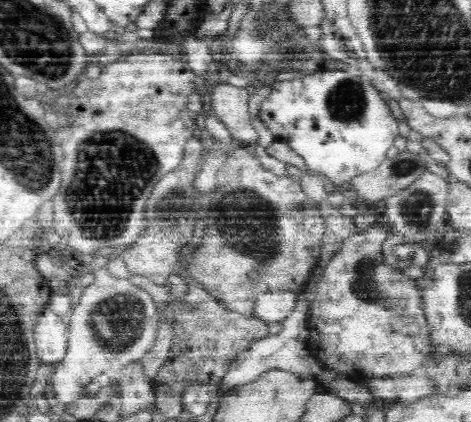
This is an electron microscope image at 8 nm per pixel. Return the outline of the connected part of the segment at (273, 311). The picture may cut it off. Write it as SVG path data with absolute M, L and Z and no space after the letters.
M266 290L254 294L252 311L266 324L284 322L296 304L296 299L288 292Z

